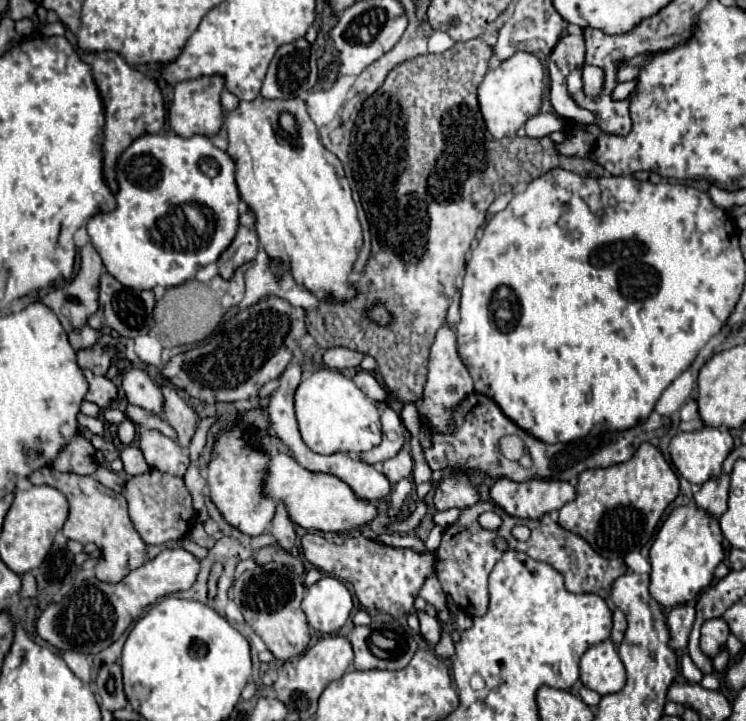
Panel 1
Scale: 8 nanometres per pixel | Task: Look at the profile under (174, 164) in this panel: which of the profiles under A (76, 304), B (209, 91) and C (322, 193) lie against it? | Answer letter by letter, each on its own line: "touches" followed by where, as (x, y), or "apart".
A: touches (98, 255)
B: touches (189, 136)
C: touches (234, 174)

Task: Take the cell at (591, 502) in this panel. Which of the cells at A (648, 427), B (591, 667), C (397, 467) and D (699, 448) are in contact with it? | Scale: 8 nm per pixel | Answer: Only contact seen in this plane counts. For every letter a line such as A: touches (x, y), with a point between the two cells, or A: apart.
A: touches (613, 463)
B: apart
C: apart
D: touches (675, 469)

